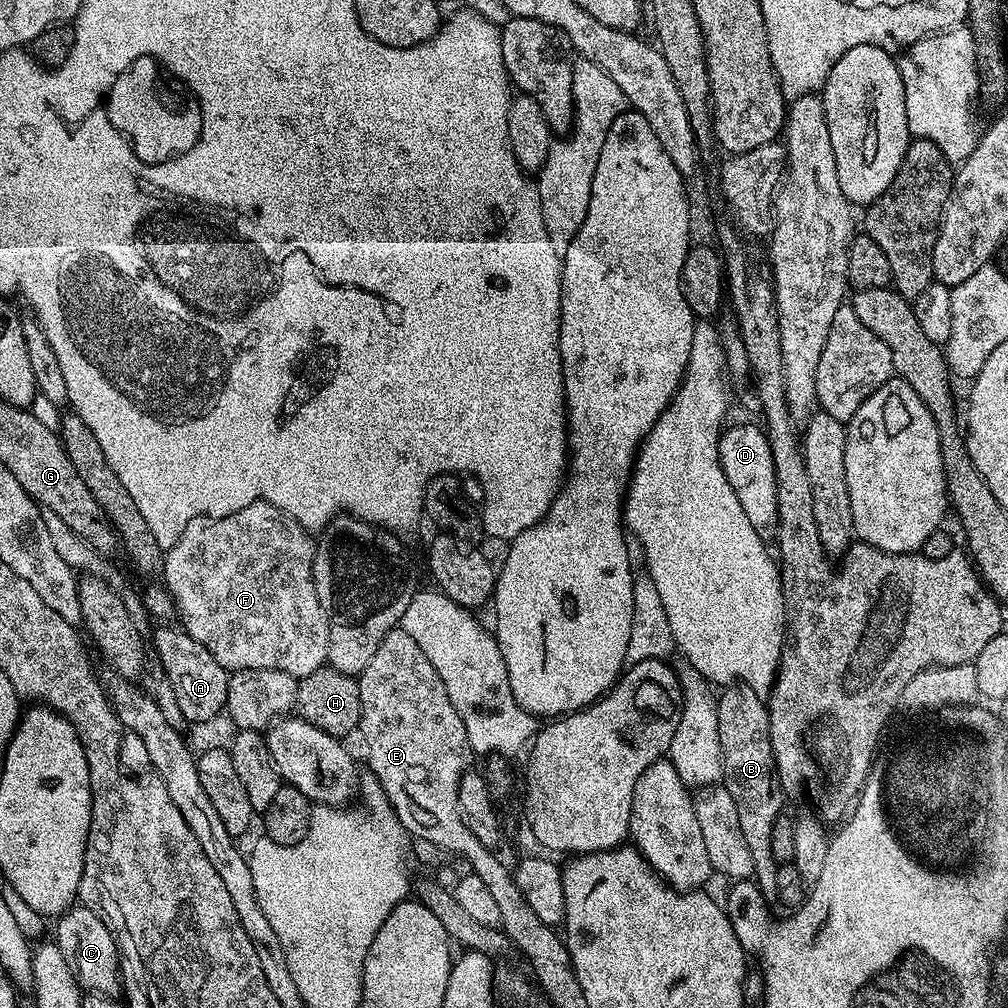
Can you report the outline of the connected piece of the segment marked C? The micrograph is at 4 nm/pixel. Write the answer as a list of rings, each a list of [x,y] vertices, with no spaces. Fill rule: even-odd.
[[[76,904],[60,914],[55,921],[54,943],[62,951],[66,964],[75,974],[80,987],[86,992],[116,996],[121,993],[119,972],[119,948],[116,938],[98,912],[85,904]],[[57,923],[57,924],[56,924]]]

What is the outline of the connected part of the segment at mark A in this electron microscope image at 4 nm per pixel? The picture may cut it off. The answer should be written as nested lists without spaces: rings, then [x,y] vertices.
[[[160,626],[154,634],[154,648],[160,660],[159,667],[167,674],[178,699],[179,710],[183,714],[185,723],[195,725],[213,718],[227,707],[228,677],[217,659],[210,654],[206,646],[202,646],[197,639],[191,638],[188,632],[177,628],[172,630]]]

